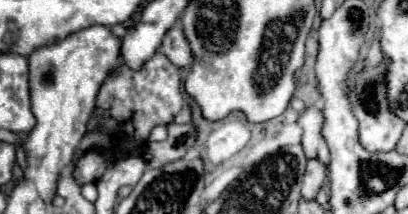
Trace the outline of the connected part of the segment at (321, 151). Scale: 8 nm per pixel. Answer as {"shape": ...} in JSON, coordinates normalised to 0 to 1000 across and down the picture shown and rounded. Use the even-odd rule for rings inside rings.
{"shape":[[[760,495],[750,505],[725,579],[740,598],[740,682],[745,682],[745,720],[755,738],[779,738],[794,766],[809,757],[809,720],[804,720],[804,673],[789,645],[789,579],[794,579],[794,542],[789,514],[779,495]]]}

